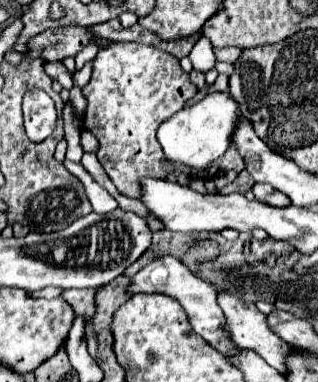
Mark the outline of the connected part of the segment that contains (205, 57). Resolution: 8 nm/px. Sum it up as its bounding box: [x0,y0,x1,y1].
[189,38,215,72]

